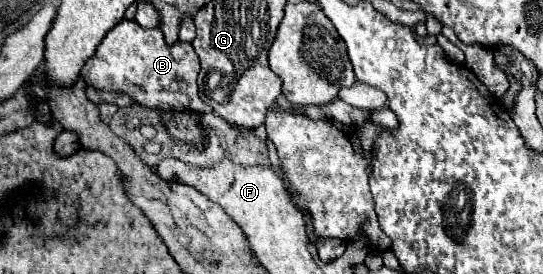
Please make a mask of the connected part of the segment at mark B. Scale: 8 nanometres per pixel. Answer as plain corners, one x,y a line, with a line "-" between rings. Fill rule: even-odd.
122,19
116,27
112,27
102,43
98,45
96,53
86,61
82,69
82,79
86,85
92,85
100,91
120,91
132,97
134,103
158,111
176,111
176,109
198,109
198,113
212,113
212,109
198,97
196,77
200,71
198,55
194,53
192,43
176,41
174,45
166,45
164,35
160,29
142,29
136,21

